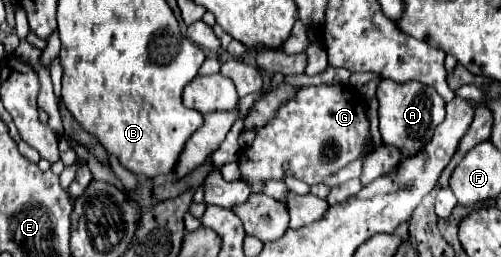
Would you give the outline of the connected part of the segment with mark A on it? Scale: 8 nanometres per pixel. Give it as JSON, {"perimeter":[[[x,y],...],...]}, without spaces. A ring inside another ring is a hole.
{"perimeter":[[[381,80],[377,86],[377,100],[379,100],[379,132],[385,144],[393,144],[401,150],[403,156],[409,156],[423,148],[437,124],[445,118],[445,102],[433,90],[433,86],[421,84],[417,80],[397,84],[393,80]]]}

